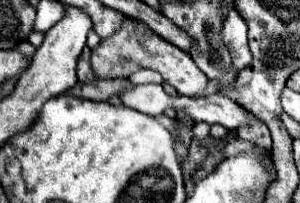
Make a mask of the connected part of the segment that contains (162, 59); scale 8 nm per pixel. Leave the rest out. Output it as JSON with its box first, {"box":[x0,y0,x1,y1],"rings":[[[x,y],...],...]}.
{"box":[91,17,207,97],"rings":[[[125,17],[123,27],[113,35],[113,39],[103,39],[97,49],[91,51],[91,67],[99,79],[111,79],[111,77],[129,77],[137,69],[153,69],[163,75],[163,79],[177,89],[177,93],[193,97],[203,95],[207,85],[207,75],[195,65],[189,53],[177,49],[175,45],[167,43],[159,35],[155,35],[143,21]]]}

